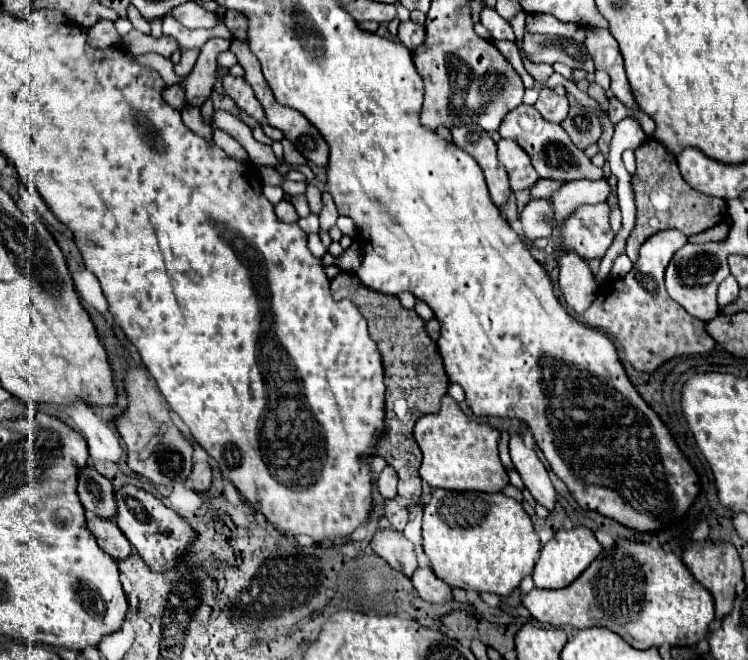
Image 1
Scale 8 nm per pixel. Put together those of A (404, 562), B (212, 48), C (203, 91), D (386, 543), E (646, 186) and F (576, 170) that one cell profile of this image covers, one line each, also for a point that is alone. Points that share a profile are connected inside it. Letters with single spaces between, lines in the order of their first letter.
A D
B C
E
F

